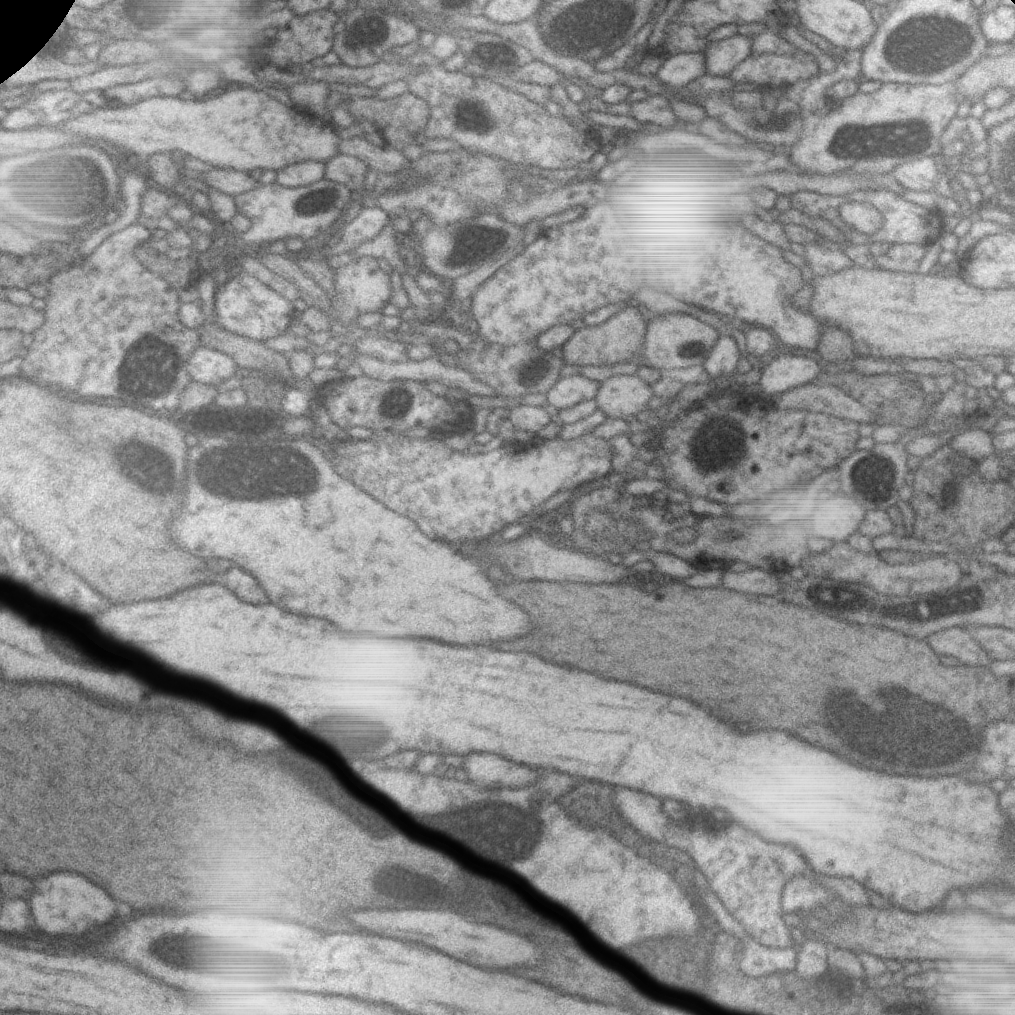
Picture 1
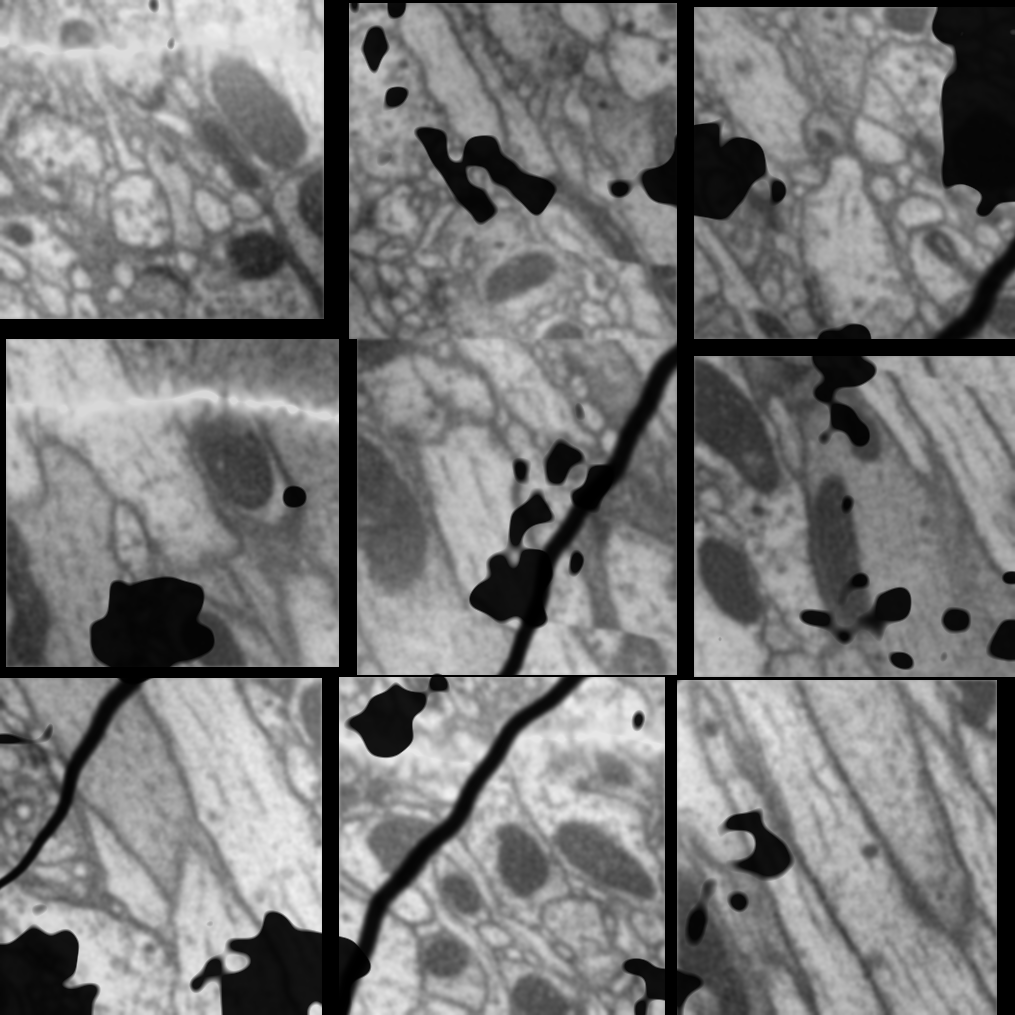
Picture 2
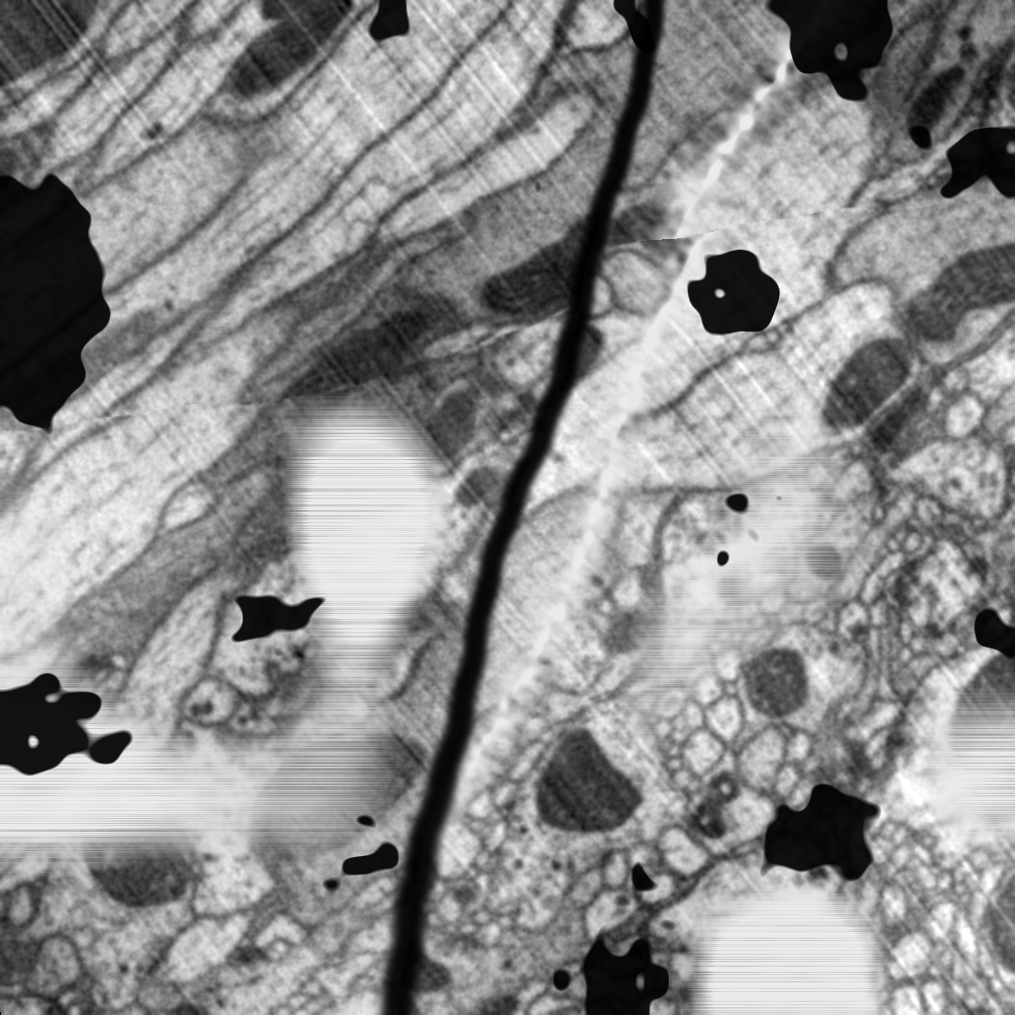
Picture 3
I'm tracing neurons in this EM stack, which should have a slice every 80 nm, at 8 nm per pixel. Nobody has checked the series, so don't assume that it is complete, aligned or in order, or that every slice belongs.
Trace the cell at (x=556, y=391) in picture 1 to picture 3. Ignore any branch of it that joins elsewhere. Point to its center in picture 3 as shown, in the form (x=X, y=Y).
(x=724, y=718)

